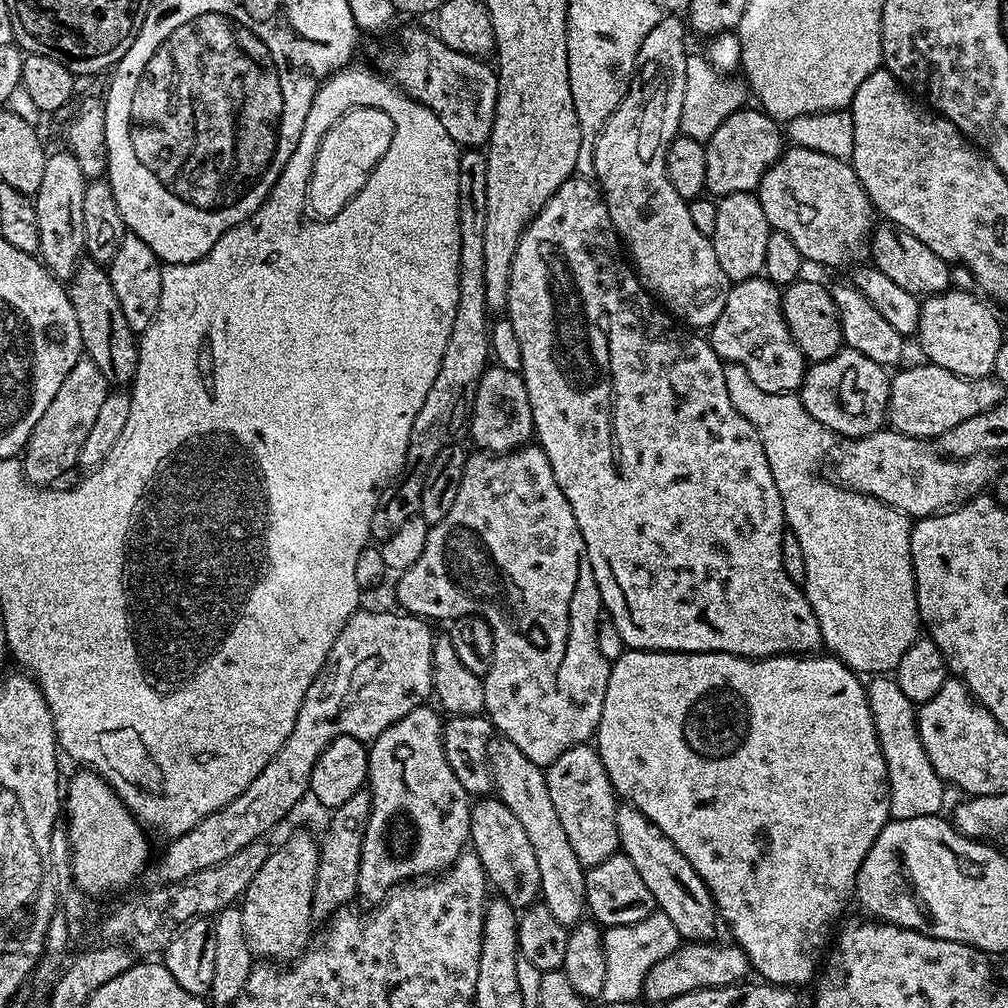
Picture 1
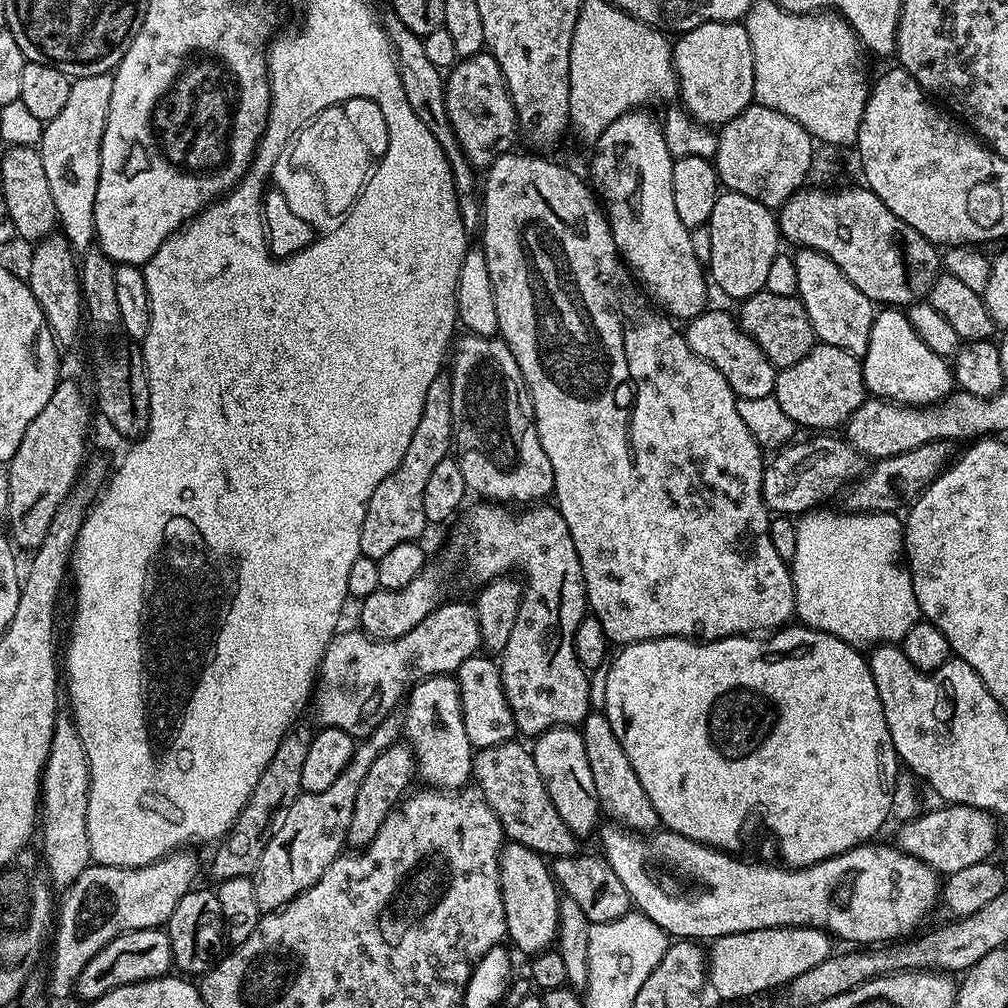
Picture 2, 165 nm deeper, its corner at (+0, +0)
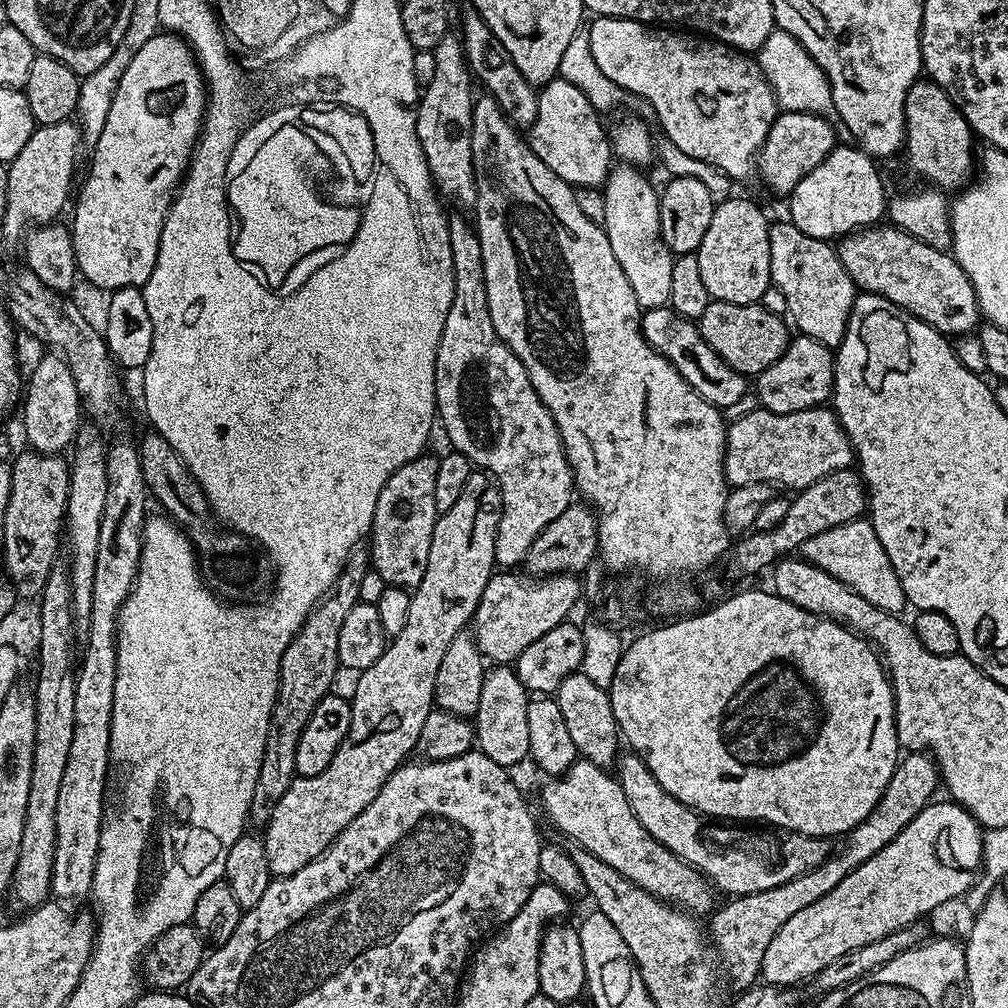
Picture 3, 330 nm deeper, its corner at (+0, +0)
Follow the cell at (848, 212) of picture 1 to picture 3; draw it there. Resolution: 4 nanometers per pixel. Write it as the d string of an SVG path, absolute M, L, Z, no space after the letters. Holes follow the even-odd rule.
M865 226L839 241L840 261L857 289L894 302L941 334L953 332L959 338L975 333L982 320L978 298L956 257L932 249L901 228L880 227Z

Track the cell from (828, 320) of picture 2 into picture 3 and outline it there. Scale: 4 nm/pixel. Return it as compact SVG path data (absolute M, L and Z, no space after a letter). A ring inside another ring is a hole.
M773 223L770 227L770 274L774 287L782 290L783 296L786 297L788 316L794 328L796 323L795 331L801 336L809 336L822 342L827 348L839 348L858 295L856 284L850 274L846 274L846 266L842 266L839 251L829 241L810 238L810 234L798 230L794 223Z

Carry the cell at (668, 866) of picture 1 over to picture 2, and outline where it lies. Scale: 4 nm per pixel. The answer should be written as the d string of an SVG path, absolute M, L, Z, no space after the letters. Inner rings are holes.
M600 710L589 711L579 730L586 745L586 758L590 762L594 790L598 790L603 815L629 832L651 834L657 831L661 823L654 802L650 802L642 782L638 782L638 774L634 774L634 766L630 766L630 758L626 758L626 750L622 750L622 742L618 742L618 734L614 734L614 726L610 726L608 717Z

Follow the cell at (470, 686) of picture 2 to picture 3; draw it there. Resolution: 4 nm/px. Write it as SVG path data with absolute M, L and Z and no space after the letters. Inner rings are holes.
M492 666L485 671L482 695L478 698L478 710L474 717L474 744L481 754L490 758L490 762L498 762L498 766L512 770L515 764L529 759L530 733L526 719L529 699L530 693L522 686L515 667Z

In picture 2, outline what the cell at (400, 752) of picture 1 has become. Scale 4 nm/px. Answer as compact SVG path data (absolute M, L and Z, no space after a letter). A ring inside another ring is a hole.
M455 675L426 676L416 681L407 693L403 708L402 736L416 755L415 775L436 790L465 787L473 779L474 749L470 738L466 738L466 726L462 726L460 691Z

